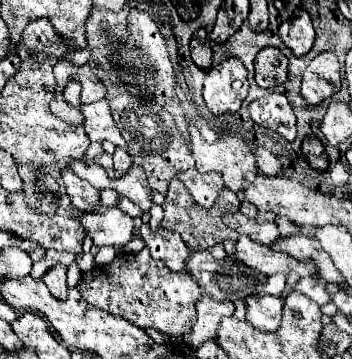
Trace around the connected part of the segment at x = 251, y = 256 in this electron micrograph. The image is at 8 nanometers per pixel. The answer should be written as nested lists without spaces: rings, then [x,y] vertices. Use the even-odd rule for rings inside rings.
[[[242,235],[236,243],[236,253],[238,259],[242,259],[244,265],[260,271],[264,277],[270,277],[274,273],[300,273],[300,277],[318,277],[314,263],[308,261],[298,261],[286,253],[272,251],[266,245],[254,243],[250,237]]]

